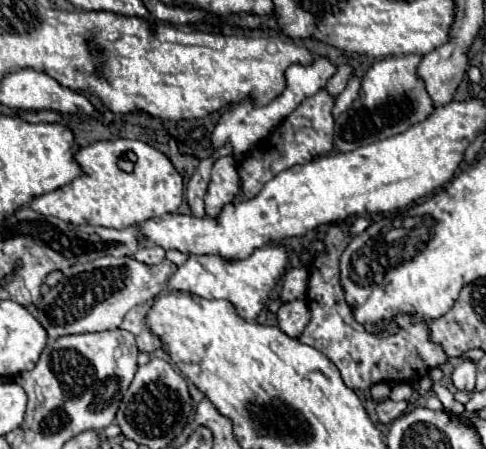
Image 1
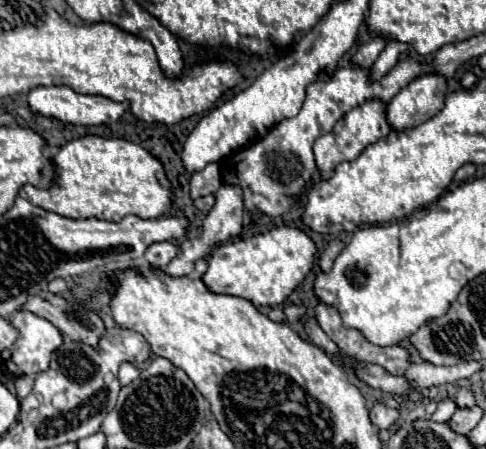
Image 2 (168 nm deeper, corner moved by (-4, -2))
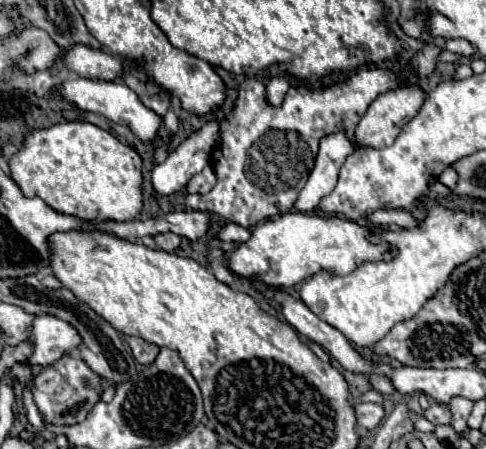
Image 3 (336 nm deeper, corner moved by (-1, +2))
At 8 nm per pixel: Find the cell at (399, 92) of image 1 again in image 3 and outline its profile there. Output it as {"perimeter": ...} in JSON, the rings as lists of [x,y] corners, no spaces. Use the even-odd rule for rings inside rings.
{"perimeter":[[[336,131],[332,135],[326,135],[320,141],[316,165],[296,201],[298,211],[316,209],[318,201],[334,189],[338,181],[338,171],[346,161],[346,157],[354,153],[354,149],[356,149],[356,143],[352,141],[348,131]]]}

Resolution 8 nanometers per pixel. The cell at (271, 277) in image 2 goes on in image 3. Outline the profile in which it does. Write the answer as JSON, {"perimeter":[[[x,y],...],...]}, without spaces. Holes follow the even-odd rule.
{"perimeter":[[[286,213],[276,219],[258,223],[252,229],[250,239],[234,249],[228,263],[230,271],[242,279],[260,279],[260,283],[268,283],[268,287],[288,289],[302,283],[320,269],[328,269],[336,275],[348,275],[364,261],[380,261],[394,255],[388,245],[368,243],[366,233],[366,227],[348,219]]]}

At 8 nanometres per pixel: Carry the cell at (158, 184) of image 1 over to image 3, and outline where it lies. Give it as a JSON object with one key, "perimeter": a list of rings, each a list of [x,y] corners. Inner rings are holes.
{"perimeter":[[[82,121],[60,123],[26,135],[20,153],[10,161],[12,179],[26,197],[40,197],[58,213],[88,221],[130,221],[144,207],[142,157],[136,149],[120,143],[112,133]]]}

